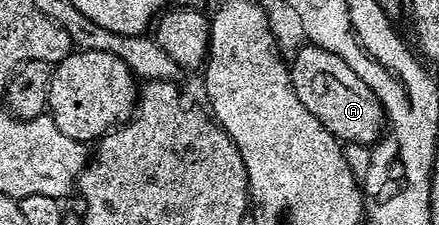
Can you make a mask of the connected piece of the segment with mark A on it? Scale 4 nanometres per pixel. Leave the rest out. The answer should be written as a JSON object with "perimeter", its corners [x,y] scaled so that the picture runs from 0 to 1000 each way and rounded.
{"perimeter":[[[692,200],[661,262],[661,311],[665,391],[670,413],[679,413],[679,449],[688,449],[688,467],[697,467],[697,484],[706,484],[724,538],[733,538],[738,569],[763,618],[786,640],[847,644],[868,613],[879,564],[875,471],[843,378],[834,378],[834,360],[825,360],[825,342],[815,342],[815,324],[806,324],[788,271],[779,271],[779,253],[718,200]]]}

